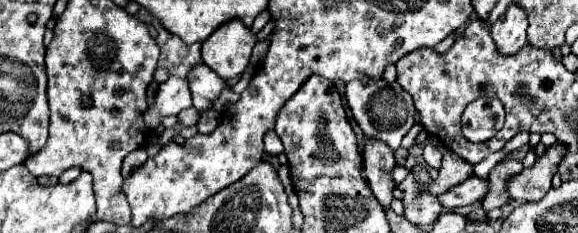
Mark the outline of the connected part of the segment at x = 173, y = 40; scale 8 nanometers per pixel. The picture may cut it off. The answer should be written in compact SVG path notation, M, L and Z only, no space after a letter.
M158 27L156 43L158 43L160 49L162 49L158 67L166 67L170 75L176 75L176 77L184 77L184 79L186 79L188 71L190 71L192 67L196 67L196 65L202 63L200 43L186 45L184 41L180 41L180 37L168 33L168 31L162 29L162 27Z

